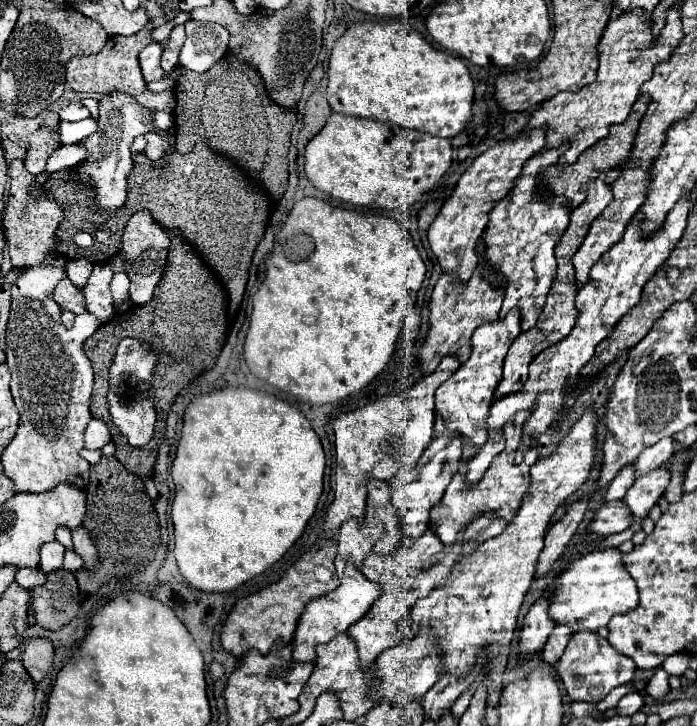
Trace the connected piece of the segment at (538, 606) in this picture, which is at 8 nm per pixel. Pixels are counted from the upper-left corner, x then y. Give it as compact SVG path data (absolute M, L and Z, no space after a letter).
M545 591L525 615L525 621L521 627L521 641L519 641L519 651L523 657L531 657L539 653L555 627L553 619L549 619L549 603L551 599Z

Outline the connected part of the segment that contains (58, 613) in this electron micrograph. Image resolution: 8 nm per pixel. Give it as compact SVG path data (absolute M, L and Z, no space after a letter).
M59 569L47 575L47 583L31 589L31 607L39 627L59 631L67 625L79 609L81 593L77 589L75 575Z

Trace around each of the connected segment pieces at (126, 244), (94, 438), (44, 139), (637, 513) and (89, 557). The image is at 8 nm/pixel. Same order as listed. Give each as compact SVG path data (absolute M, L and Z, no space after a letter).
M137 211L125 231L123 231L123 249L121 249L121 255L125 257L125 265L127 265L127 275L131 279L131 299L135 305L145 305L149 303L149 299L153 299L153 293L155 293L155 287L157 283L161 281L163 277L163 271L165 271L165 263L167 263L167 253L169 253L169 237L165 233L165 229L153 219L151 211Z
M91 419L85 429L85 447L87 449L101 449L109 441L111 441L111 435L109 435L107 425L99 419Z
M39 129L29 137L29 146L26 158L24 160L25 167L29 173L37 175L45 169L47 157L59 147L59 135L55 129Z
M657 467L645 475L641 475L633 487L627 491L627 495L623 497L627 507L631 509L635 521L641 521L649 515L651 507L657 503L657 499L663 495L663 491L667 489L671 481L671 471L669 467Z
M77 527L71 531L75 553L85 561L85 569L93 569L97 565L97 549L89 537L89 533L83 527Z

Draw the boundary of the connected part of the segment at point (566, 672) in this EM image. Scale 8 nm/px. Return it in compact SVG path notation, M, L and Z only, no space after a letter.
M577 631L573 633L565 653L557 663L557 677L561 679L565 693L573 701L601 701L607 693L633 679L635 663L633 659L615 651L607 639L603 639L597 631Z

